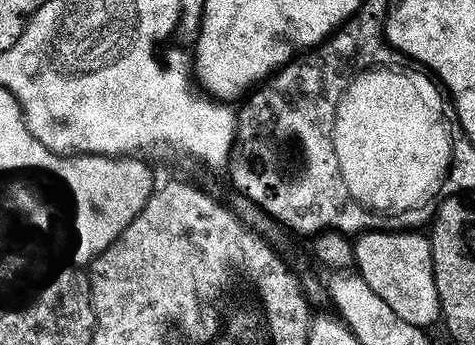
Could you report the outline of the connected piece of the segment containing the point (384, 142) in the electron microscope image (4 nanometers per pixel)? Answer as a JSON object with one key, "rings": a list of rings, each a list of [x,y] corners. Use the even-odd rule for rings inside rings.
{"rings":[[[374,67],[358,72],[349,82],[344,92],[342,92],[336,109],[333,131],[334,147],[336,158],[339,161],[340,174],[343,175],[343,181],[347,185],[348,193],[353,197],[354,201],[377,213],[379,211],[385,213],[401,213],[423,207],[435,195],[438,196],[440,194],[441,183],[452,161],[452,136],[451,133],[448,133],[444,121],[445,109],[441,97],[442,90],[434,81],[434,78],[419,69],[414,69],[415,71],[395,71],[385,68]]]}

